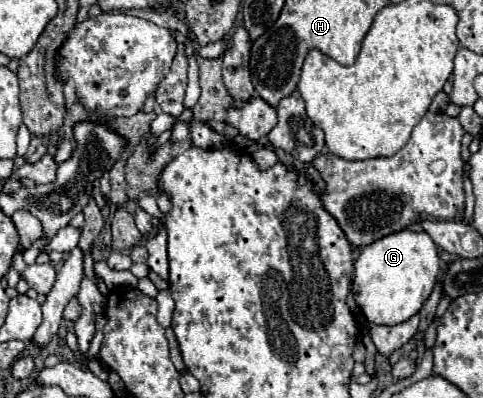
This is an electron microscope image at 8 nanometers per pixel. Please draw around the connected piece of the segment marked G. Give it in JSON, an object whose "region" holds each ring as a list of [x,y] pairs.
{"region":[[[405,228],[395,234],[383,236],[371,246],[365,246],[355,262],[355,302],[371,324],[401,324],[417,314],[429,298],[439,276],[439,266],[441,258],[437,246],[425,232]]]}

